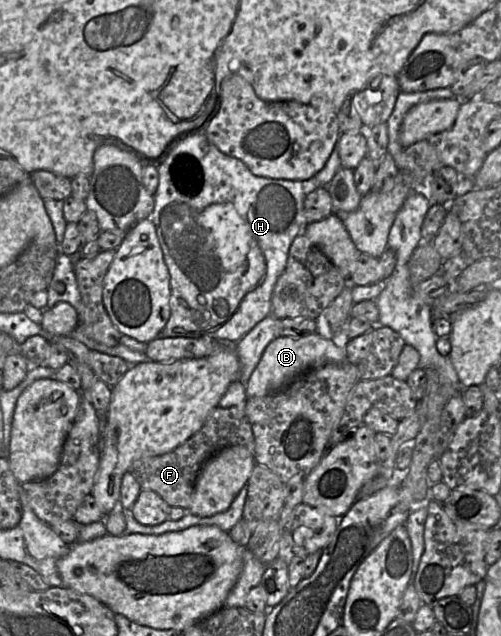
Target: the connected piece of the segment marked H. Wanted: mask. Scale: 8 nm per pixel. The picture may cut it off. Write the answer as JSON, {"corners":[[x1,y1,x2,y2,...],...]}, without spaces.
{"corners":[[198,132,183,137,158,165,159,183,154,194,152,220,165,264,170,274,170,317,156,338,202,338,212,337,221,342,235,344,245,334,251,331,260,321,271,314,271,297,276,281,283,273,289,248,307,222,304,216,303,203,308,192,308,183,297,180,274,179,254,175,239,159,222,153,212,145,204,132]]}

